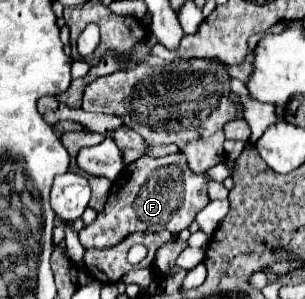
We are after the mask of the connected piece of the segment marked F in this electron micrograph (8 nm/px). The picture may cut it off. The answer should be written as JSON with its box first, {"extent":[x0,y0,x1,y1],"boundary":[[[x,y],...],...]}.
{"extent":[78,153,230,249],"boundary":[[[182,153],[166,157],[148,157],[148,155],[140,157],[138,161],[130,163],[112,183],[104,211],[94,219],[92,225],[84,227],[78,233],[80,243],[86,249],[90,247],[102,249],[118,245],[132,231],[158,233],[162,229],[168,229],[172,235],[176,235],[178,231],[188,229],[196,213],[210,203],[206,197],[206,183],[210,175],[230,175],[228,165],[218,165],[202,175],[196,175],[188,167],[186,157]]]}

